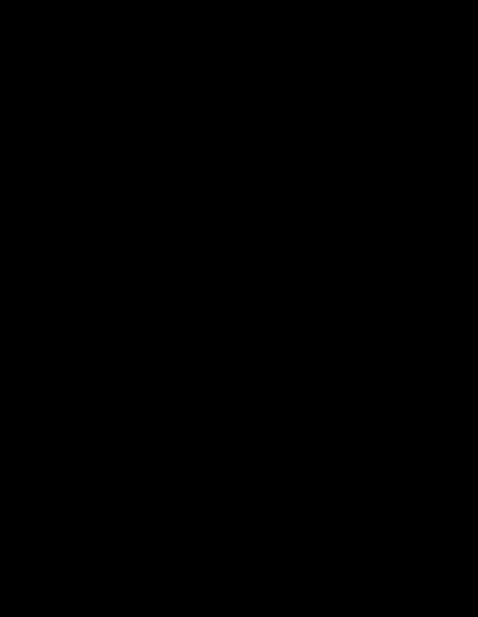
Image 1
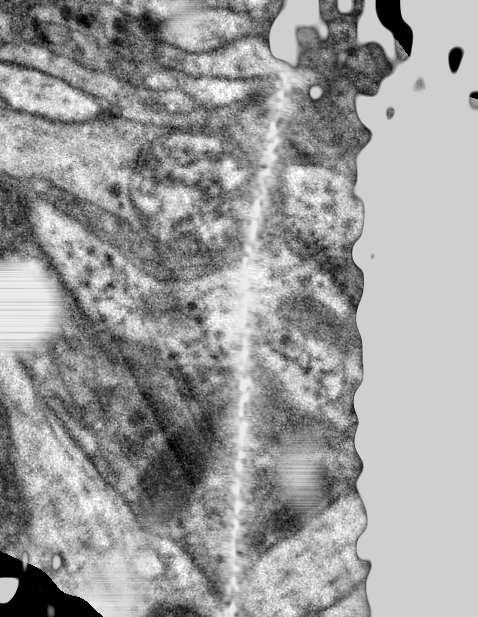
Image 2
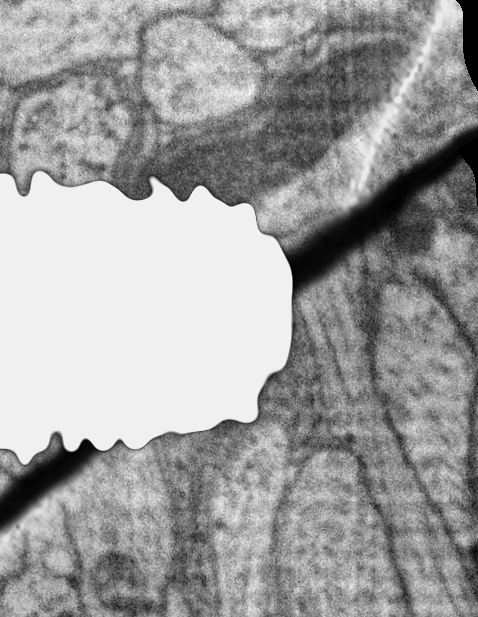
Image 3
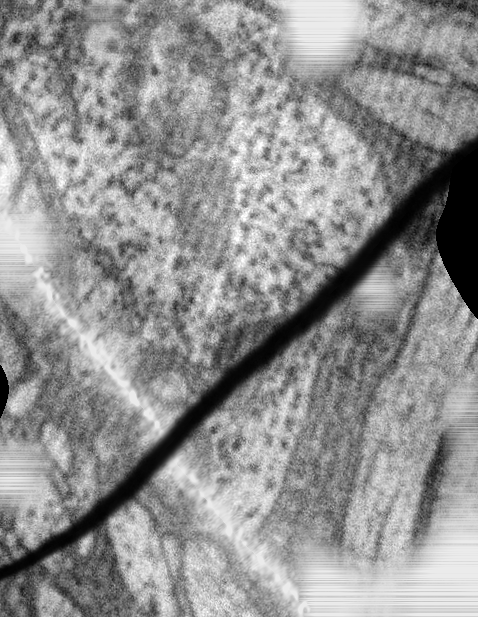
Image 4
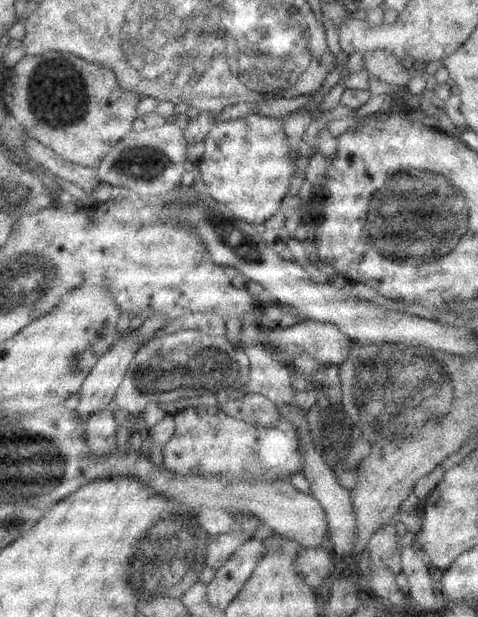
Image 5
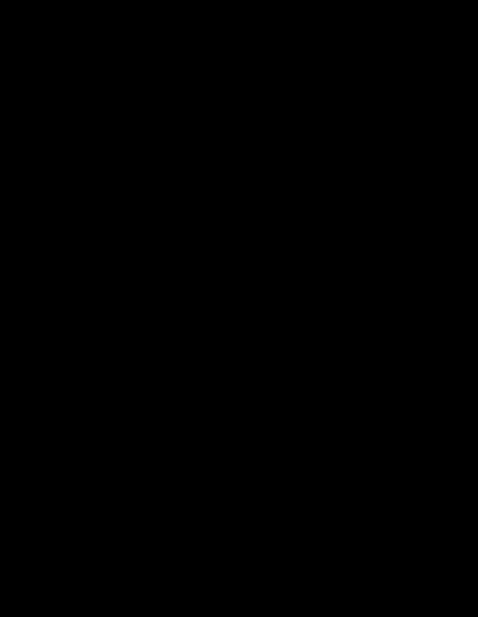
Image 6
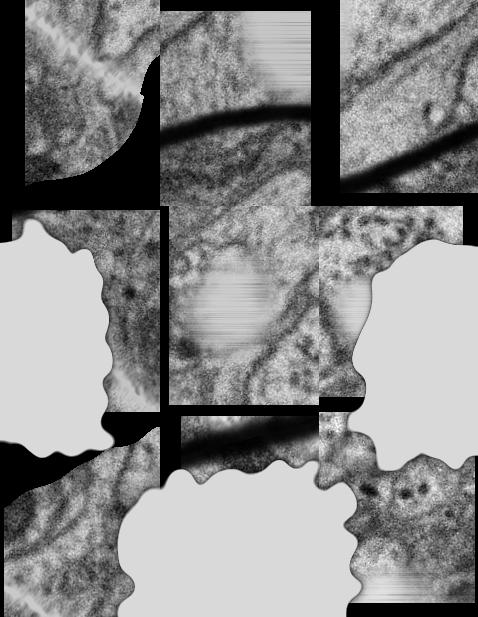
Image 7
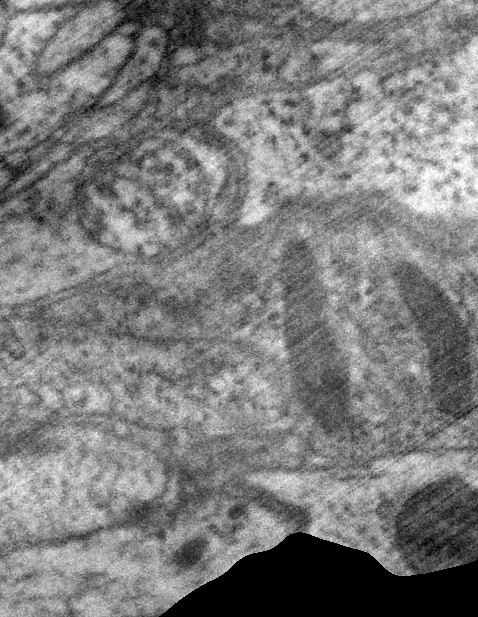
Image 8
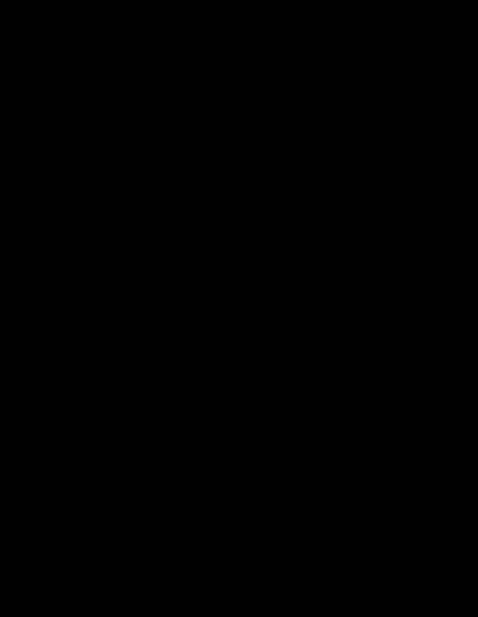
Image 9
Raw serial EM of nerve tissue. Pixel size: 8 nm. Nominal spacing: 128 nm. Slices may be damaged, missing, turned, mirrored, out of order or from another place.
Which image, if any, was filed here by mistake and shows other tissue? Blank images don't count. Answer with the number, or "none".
5

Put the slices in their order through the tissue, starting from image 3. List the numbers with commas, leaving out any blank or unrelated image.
3, 7, 8, 2, 4

